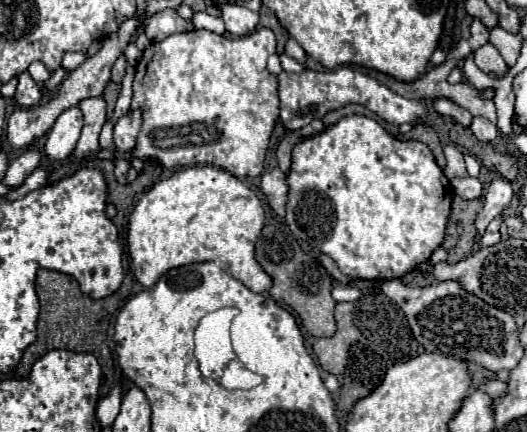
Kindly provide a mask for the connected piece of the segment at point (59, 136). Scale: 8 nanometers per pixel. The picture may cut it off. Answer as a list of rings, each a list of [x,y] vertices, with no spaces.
[[[79,107],[65,109],[45,137],[45,143],[43,143],[45,159],[49,163],[65,159],[75,147],[81,127],[83,127],[83,115]]]

